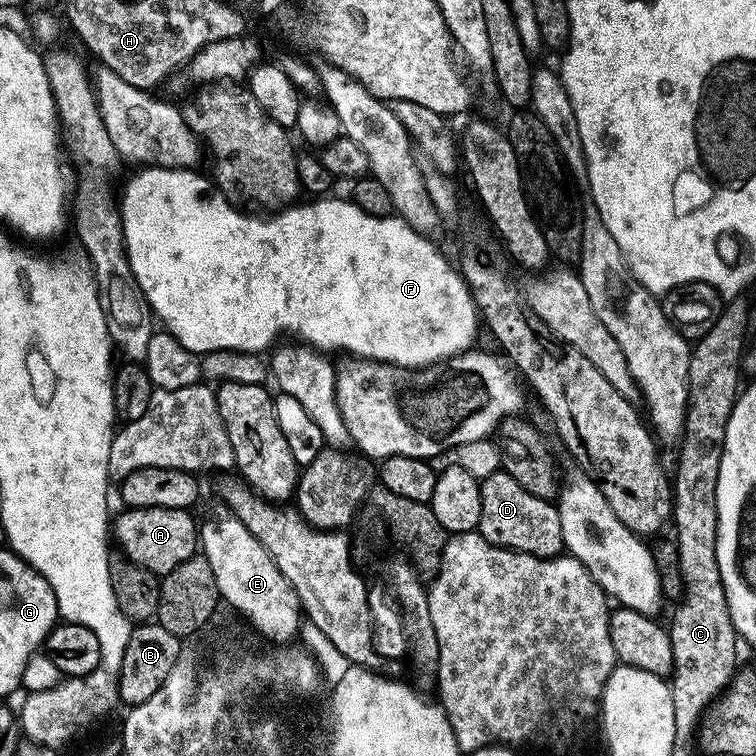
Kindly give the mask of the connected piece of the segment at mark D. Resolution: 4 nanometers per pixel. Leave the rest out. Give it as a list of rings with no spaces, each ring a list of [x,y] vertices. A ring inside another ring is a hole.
[[[503,470],[490,474],[485,480],[480,481],[480,493],[482,494],[482,518],[478,531],[482,538],[486,538],[486,542],[499,548],[509,548],[512,552],[525,552],[531,556],[545,558],[555,558],[565,551],[560,510],[553,501],[543,500],[522,490],[522,486],[514,482],[509,472]]]

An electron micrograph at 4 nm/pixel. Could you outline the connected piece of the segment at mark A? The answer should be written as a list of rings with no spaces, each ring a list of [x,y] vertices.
[[[128,508],[114,520],[114,540],[133,564],[164,577],[198,552],[198,520],[187,508]]]

